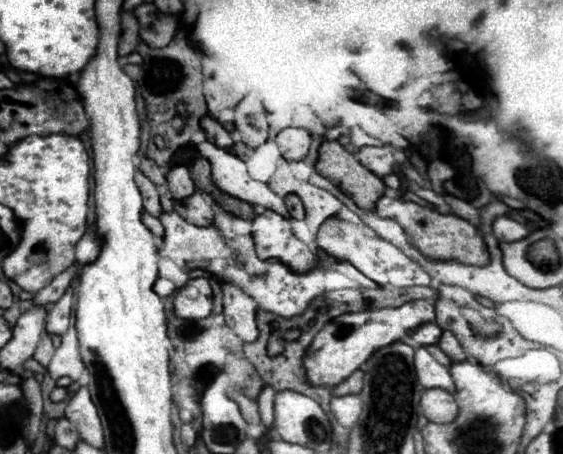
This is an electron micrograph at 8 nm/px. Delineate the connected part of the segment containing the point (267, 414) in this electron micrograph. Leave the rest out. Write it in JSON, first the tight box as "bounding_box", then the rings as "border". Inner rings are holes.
{"bounding_box":[257,386,275,430],"border":[[[265,386],[257,404],[259,404],[259,412],[261,412],[261,420],[265,424],[267,430],[273,428],[273,398],[275,398],[275,390],[271,386]]]}

